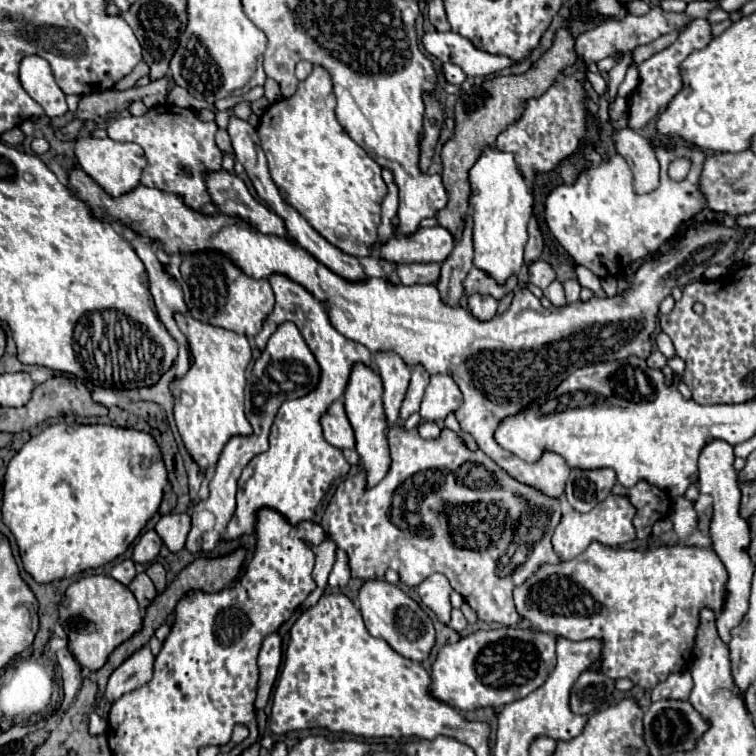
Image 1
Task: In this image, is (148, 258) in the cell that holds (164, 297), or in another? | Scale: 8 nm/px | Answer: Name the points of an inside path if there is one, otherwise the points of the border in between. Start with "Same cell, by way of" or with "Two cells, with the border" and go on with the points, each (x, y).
Same cell, by way of (166, 293)

